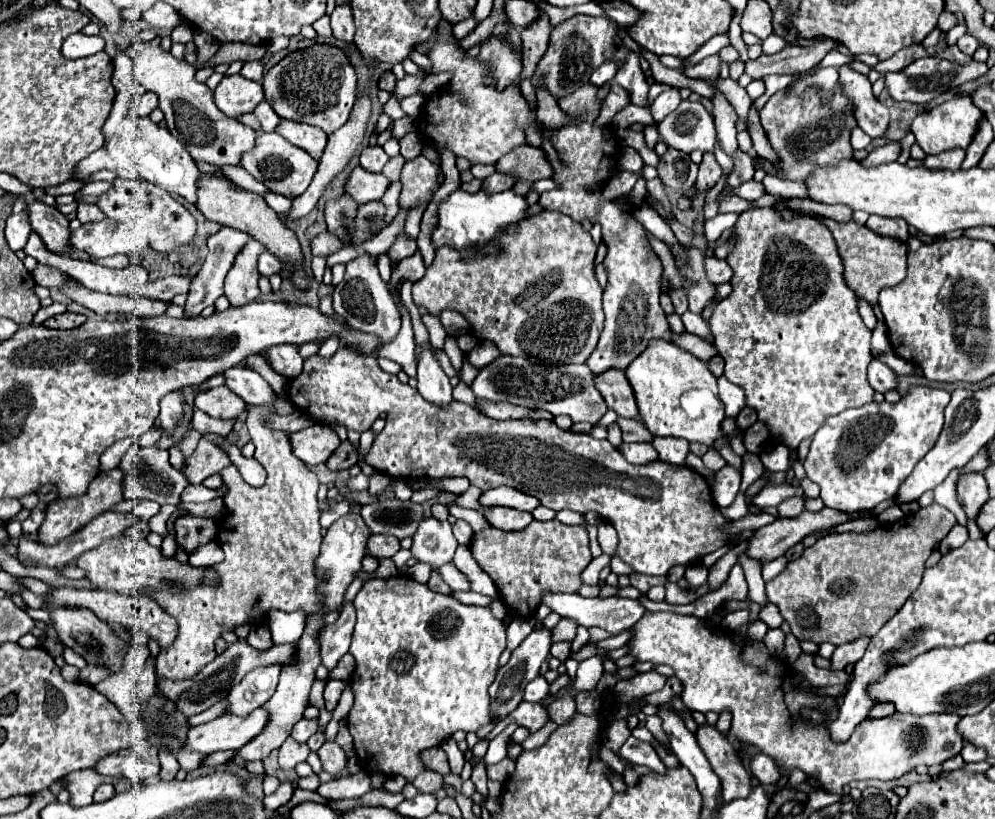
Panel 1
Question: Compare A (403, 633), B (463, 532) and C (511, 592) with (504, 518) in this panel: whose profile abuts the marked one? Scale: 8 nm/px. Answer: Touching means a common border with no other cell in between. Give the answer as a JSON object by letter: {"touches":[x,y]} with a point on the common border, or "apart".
{"A":"apart","B":"apart","C":{"touches":[511,530]}}

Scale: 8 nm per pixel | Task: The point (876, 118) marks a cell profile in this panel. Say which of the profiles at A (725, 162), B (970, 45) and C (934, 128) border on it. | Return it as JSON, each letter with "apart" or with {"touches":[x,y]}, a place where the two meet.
{"A":"apart","B":"apart","C":"apart"}

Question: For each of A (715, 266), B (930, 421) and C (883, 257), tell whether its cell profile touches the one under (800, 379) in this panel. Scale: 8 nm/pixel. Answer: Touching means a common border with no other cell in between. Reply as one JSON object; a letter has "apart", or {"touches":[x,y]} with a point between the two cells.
{"A":{"touches":[730,269]},"B":{"touches":[837,414]},"C":{"touches":[839,254]}}

